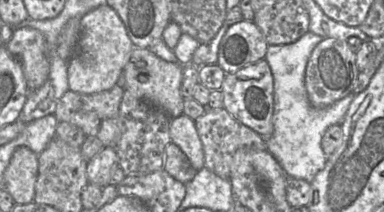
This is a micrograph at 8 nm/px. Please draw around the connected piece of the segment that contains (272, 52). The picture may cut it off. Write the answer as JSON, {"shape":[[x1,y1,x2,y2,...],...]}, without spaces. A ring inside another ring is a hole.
{"shape":[[308,31,293,43,268,45,265,56,274,80,273,133,266,139,267,150,275,157,288,177,305,180,309,183,325,167,327,161,327,156,321,145,325,131,332,125,342,124,351,102,356,97,355,93,351,93,325,108,316,108,311,105,305,87,305,72,313,49,322,39,321,36]]}

